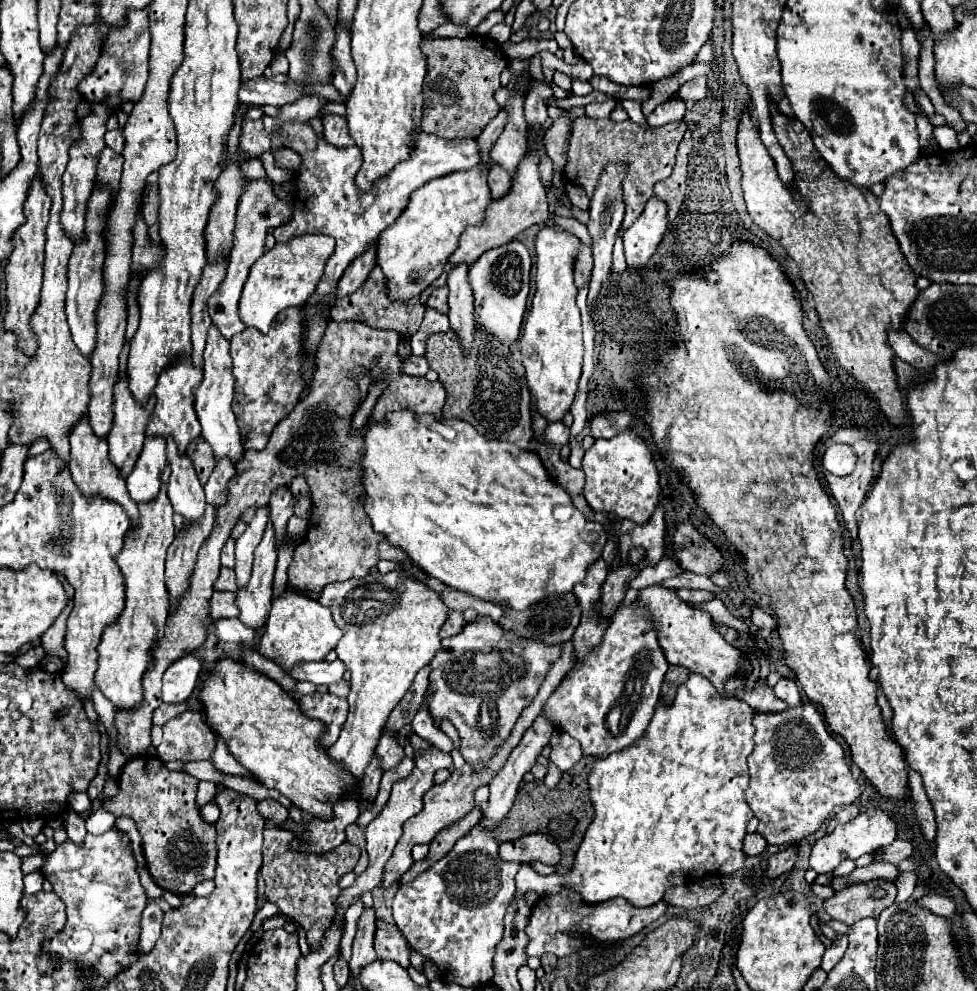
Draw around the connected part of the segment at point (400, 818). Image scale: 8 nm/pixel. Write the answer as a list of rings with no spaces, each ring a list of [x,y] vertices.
[[[431,748],[429,752],[425,754],[415,754],[415,768],[411,772],[411,776],[407,776],[405,780],[399,780],[393,784],[393,792],[391,792],[391,798],[389,802],[385,804],[385,808],[379,812],[379,816],[375,820],[371,820],[371,824],[367,826],[365,834],[367,834],[367,852],[369,852],[369,868],[357,876],[355,884],[347,890],[343,890],[341,894],[341,916],[345,918],[345,910],[347,906],[359,898],[363,894],[363,890],[373,890],[375,886],[381,884],[381,878],[383,878],[383,872],[385,872],[385,864],[387,860],[391,858],[393,854],[393,848],[397,844],[397,840],[401,838],[401,830],[403,830],[403,822],[411,816],[415,816],[421,808],[423,808],[423,794],[433,786],[433,774],[441,768],[451,768],[451,754],[447,752],[441,752],[437,748]]]

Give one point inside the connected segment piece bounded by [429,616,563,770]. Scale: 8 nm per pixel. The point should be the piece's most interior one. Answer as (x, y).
(484, 708)

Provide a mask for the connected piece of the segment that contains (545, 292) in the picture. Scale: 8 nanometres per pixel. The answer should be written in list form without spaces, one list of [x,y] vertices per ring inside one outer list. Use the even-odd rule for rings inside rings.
[[[545,226],[535,238],[537,252],[537,290],[531,302],[531,314],[523,324],[519,350],[527,370],[527,384],[535,398],[535,406],[549,422],[557,422],[569,410],[575,398],[583,362],[581,312],[575,304],[577,288],[573,284],[575,260],[581,250],[581,240],[559,226]]]

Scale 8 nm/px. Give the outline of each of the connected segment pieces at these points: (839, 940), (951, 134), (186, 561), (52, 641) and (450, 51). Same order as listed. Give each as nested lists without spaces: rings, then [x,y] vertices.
[[[843,934],[843,936],[837,936],[837,938],[833,940],[833,944],[825,950],[825,956],[823,956],[823,962],[821,962],[821,968],[823,968],[825,972],[829,972],[829,970],[843,958],[843,954],[845,954],[845,950],[847,950],[847,944],[849,944],[849,938]]]
[[[949,126],[933,127],[933,135],[939,146],[948,151],[958,151],[961,146],[957,139],[957,133]]]
[[[207,506],[205,520],[197,528],[183,528],[173,544],[167,550],[167,564],[165,564],[165,584],[169,592],[169,614],[175,612],[179,606],[183,594],[189,590],[189,578],[197,564],[197,554],[201,544],[207,540],[207,536],[213,530],[213,508]]]
[[[69,601],[61,612],[61,616],[53,622],[53,626],[49,628],[49,632],[45,632],[45,636],[41,636],[41,648],[45,650],[45,654],[51,656],[59,656],[61,660],[65,660],[65,650],[63,650],[63,636],[65,636],[65,620],[73,609],[73,601]]]
[[[467,36],[463,40],[423,40],[421,52],[427,56],[423,132],[445,136],[447,140],[479,136],[483,126],[499,112],[493,94],[501,86],[499,74],[507,66],[501,46],[489,36]]]

